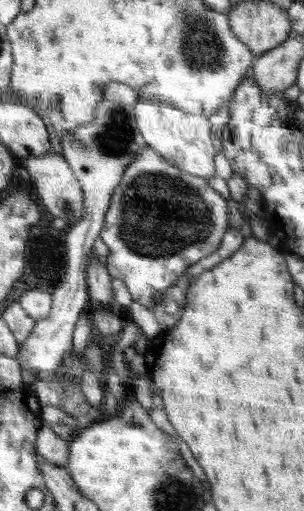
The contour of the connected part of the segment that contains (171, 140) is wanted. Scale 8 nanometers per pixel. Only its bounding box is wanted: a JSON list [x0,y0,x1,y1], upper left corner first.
[134,99,216,178]

